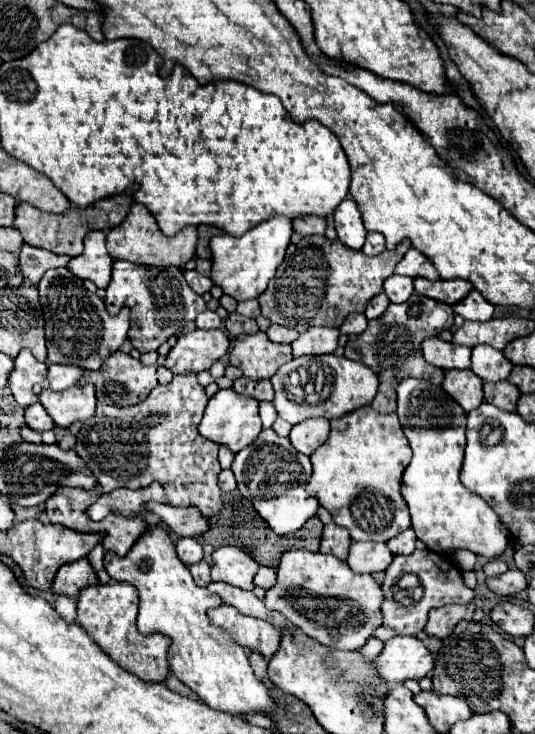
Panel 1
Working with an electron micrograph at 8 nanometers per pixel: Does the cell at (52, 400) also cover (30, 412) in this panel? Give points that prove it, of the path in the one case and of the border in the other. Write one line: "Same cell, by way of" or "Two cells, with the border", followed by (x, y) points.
Two cells, with the border (38, 402), (41, 402), (43, 404), (43, 407), (45, 407), (47, 413), (51, 416), (51, 419), (53, 419), (53, 421), (55, 422), (57, 428)

